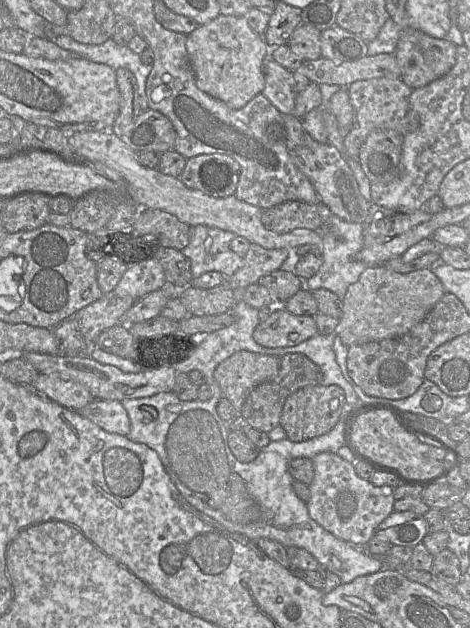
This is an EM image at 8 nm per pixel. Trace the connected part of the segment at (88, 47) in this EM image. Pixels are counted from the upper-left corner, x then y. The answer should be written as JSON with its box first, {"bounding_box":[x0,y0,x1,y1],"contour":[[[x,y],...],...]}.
{"bounding_box":[53,35,151,112],"contour":[[[66,35],[56,36],[53,42],[61,49],[73,52],[92,62],[106,64],[114,70],[118,68],[130,70],[136,78],[141,112],[149,108],[146,80],[151,71],[151,65],[142,63],[140,56],[128,46],[120,46],[111,38],[99,45],[83,44]]]}

